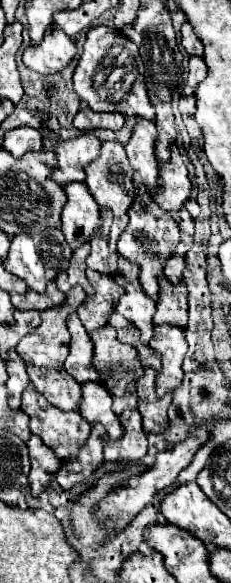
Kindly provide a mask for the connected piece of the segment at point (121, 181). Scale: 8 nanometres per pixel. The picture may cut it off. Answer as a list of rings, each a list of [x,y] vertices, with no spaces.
[[[105,141],[101,145],[101,157],[85,167],[87,181],[93,199],[101,209],[109,209],[115,215],[113,237],[119,235],[119,215],[127,213],[131,199],[127,197],[127,187],[133,187],[133,171],[127,163],[123,145],[117,141]]]

